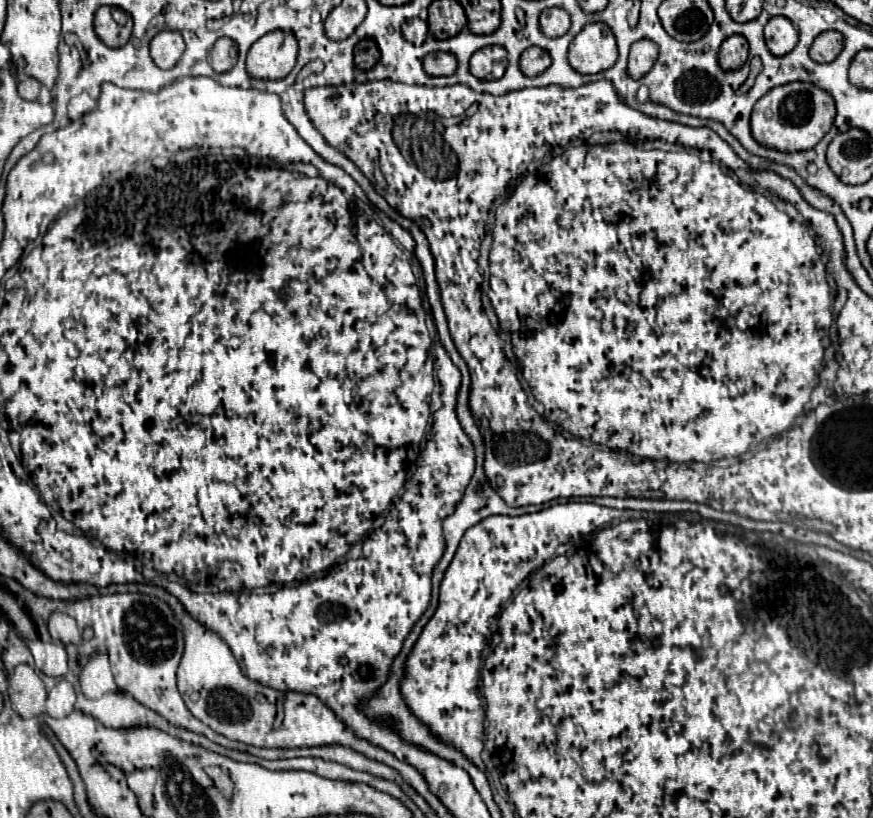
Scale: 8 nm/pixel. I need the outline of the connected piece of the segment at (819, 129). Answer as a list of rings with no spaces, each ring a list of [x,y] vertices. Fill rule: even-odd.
[[[791,82],[769,90],[753,108],[751,134],[765,148],[779,152],[799,152],[813,148],[833,126],[835,104],[833,98],[809,82]]]

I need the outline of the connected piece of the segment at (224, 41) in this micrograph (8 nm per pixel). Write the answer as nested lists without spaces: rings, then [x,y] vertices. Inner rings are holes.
[[[219,38],[211,50],[211,66],[215,72],[227,72],[237,62],[237,44],[231,38]]]

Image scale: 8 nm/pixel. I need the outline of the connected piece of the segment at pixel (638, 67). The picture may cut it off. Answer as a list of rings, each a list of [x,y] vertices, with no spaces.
[[[639,40],[631,46],[631,52],[629,52],[629,66],[627,66],[627,74],[633,78],[633,80],[639,80],[643,78],[655,64],[657,60],[657,54],[659,54],[659,48],[655,42],[651,40]]]

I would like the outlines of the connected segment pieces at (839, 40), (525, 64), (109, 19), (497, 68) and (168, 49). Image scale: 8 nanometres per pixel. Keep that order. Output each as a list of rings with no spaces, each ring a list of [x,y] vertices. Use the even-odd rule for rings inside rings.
[[[829,30],[829,32],[821,32],[815,38],[809,54],[815,62],[833,62],[841,50],[843,50],[843,36],[835,30]]]
[[[531,46],[527,48],[523,54],[521,54],[521,60],[519,60],[519,68],[525,76],[539,76],[541,72],[545,72],[547,68],[551,66],[551,56],[547,50],[543,48],[537,48],[537,46]]]
[[[101,6],[95,12],[95,32],[99,36],[99,40],[109,46],[109,48],[121,48],[129,42],[131,38],[131,30],[133,30],[133,22],[127,20],[125,26],[119,26],[113,20],[111,8],[109,6]]]
[[[499,46],[477,50],[469,60],[469,72],[479,80],[497,80],[507,68],[507,52]]]
[[[165,30],[165,32],[159,32],[151,44],[151,58],[153,62],[161,68],[161,70],[169,70],[173,68],[183,50],[185,50],[185,42],[183,42],[183,36],[179,36],[179,32],[173,32],[173,30]]]

